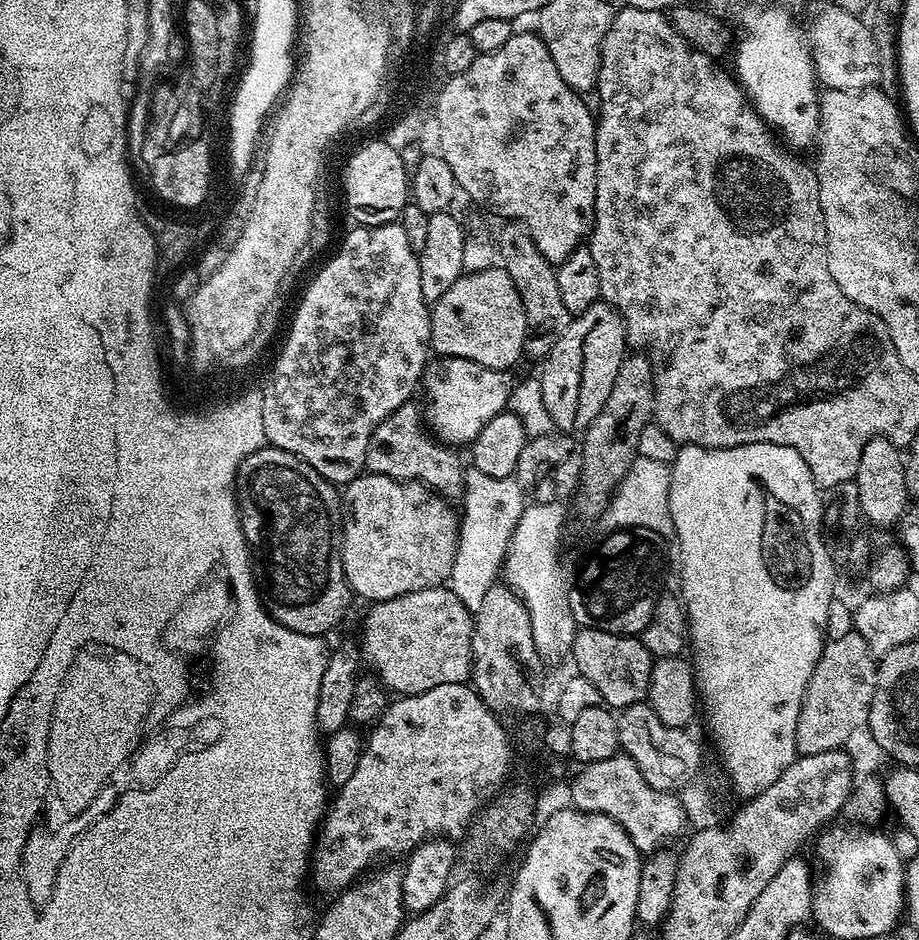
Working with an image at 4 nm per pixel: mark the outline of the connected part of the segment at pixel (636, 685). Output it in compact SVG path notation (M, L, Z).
M581 627L572 643L570 660L576 663L579 676L594 682L594 690L598 690L601 701L609 709L623 710L647 701L654 657L639 636L619 636L606 630Z

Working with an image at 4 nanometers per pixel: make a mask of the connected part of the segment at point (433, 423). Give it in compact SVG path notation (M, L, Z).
M466 358L429 359L422 375L422 393L428 399L426 424L432 435L449 446L471 445L478 430L508 408L508 400L514 391L512 374L503 368L478 368Z

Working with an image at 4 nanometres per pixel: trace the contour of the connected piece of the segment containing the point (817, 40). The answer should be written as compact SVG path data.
M843 3L816 4L806 20L806 39L816 63L817 81L825 89L863 92L865 88L877 87L881 82L881 56L874 34L867 23L860 21L857 13L848 11Z

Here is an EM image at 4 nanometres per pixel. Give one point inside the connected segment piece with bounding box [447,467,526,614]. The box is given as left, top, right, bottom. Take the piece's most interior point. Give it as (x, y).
(492, 506)

